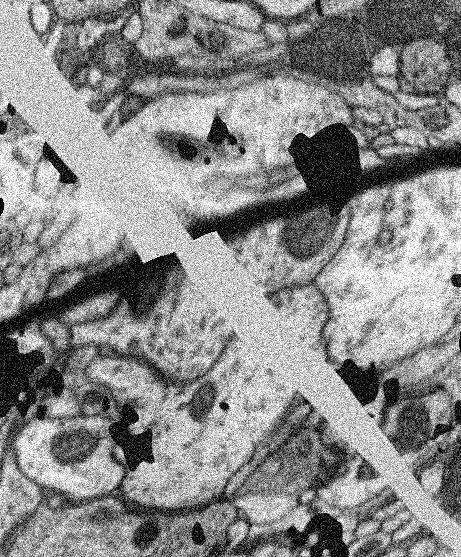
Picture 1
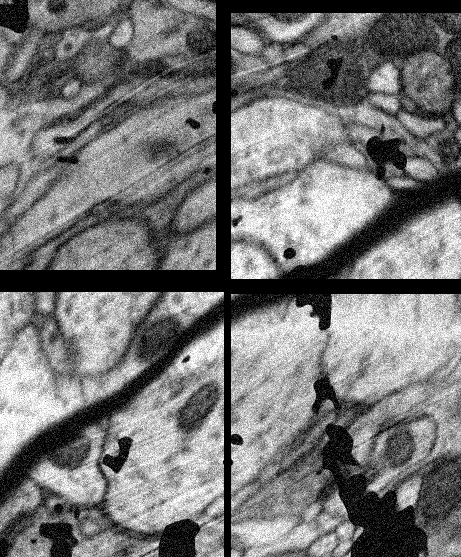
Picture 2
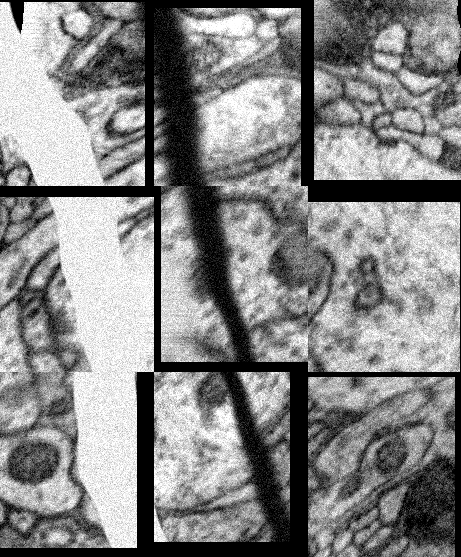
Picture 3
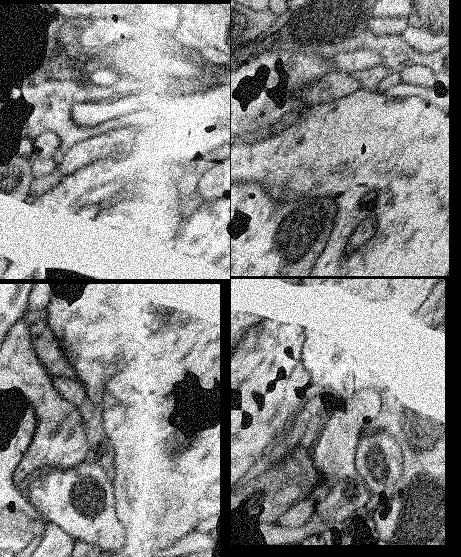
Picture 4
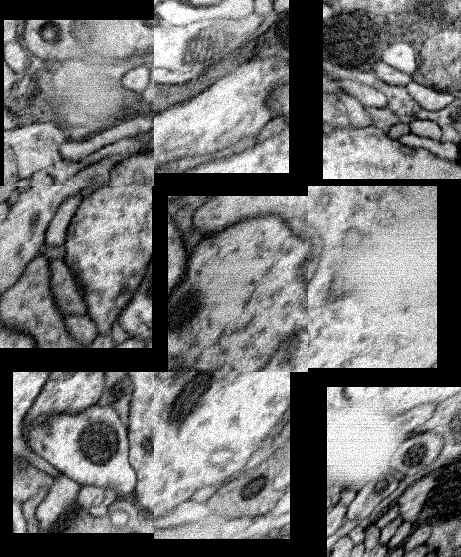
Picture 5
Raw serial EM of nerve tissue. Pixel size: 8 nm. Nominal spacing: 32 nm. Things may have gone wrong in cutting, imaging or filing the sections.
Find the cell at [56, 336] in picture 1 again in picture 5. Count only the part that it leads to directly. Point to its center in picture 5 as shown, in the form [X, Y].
[85, 329]

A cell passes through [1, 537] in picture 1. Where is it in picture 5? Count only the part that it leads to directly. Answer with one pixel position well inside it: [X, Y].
[64, 493]

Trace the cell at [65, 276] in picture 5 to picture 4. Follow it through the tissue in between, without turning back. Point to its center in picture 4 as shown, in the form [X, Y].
[51, 354]

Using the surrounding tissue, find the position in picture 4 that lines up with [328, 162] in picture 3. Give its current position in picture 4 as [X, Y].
[324, 135]

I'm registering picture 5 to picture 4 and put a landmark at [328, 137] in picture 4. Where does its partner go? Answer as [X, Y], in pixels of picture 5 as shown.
[347, 164]

